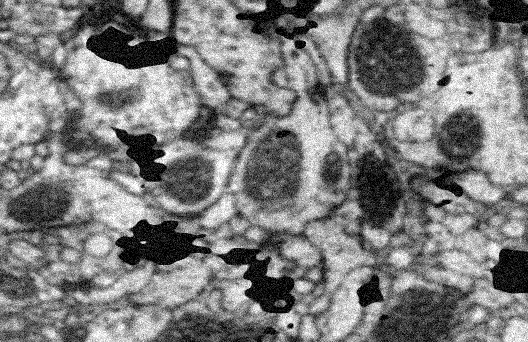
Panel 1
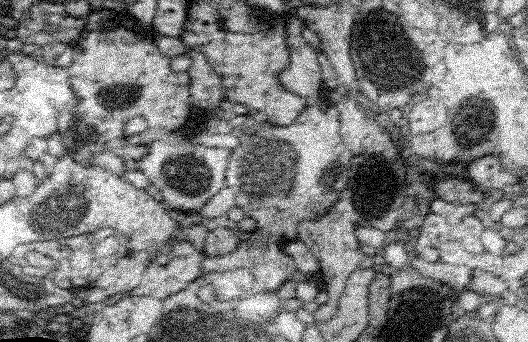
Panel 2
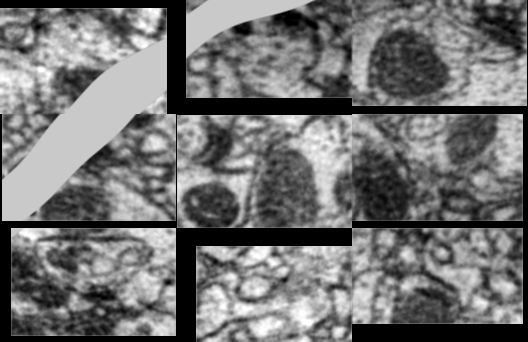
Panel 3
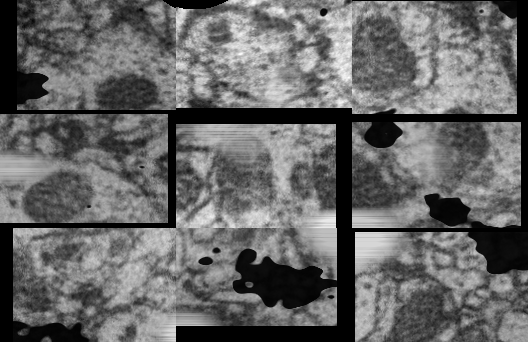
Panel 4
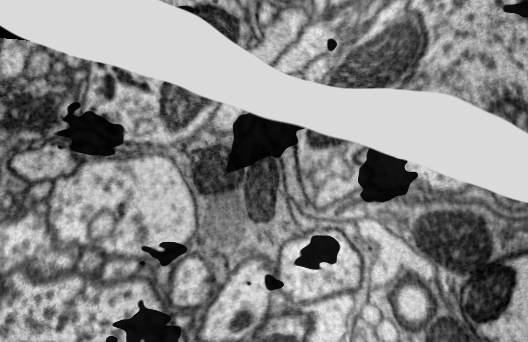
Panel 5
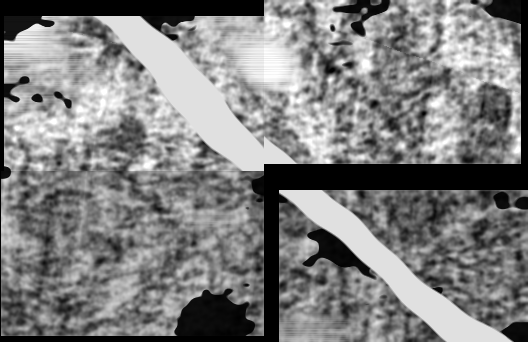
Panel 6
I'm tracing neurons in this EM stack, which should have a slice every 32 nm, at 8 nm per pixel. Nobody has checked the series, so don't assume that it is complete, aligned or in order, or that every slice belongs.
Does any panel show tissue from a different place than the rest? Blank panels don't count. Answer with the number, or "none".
5

